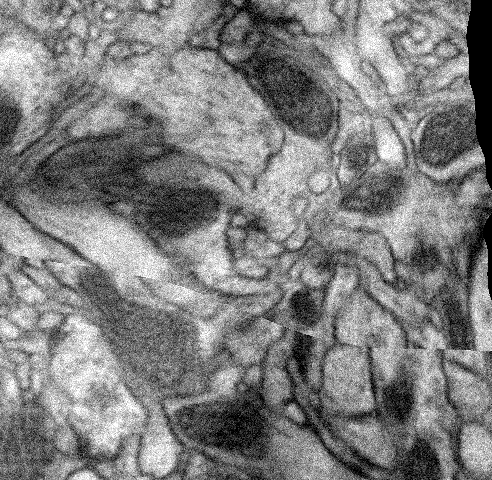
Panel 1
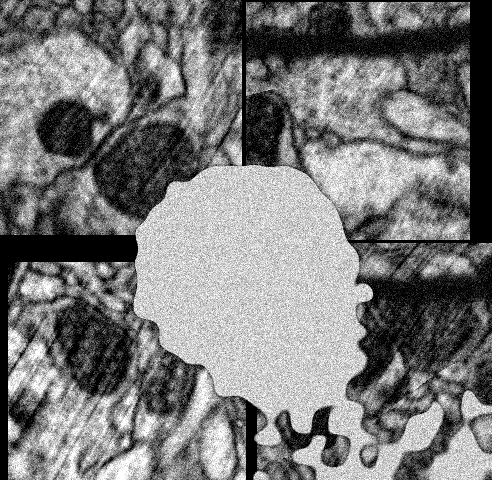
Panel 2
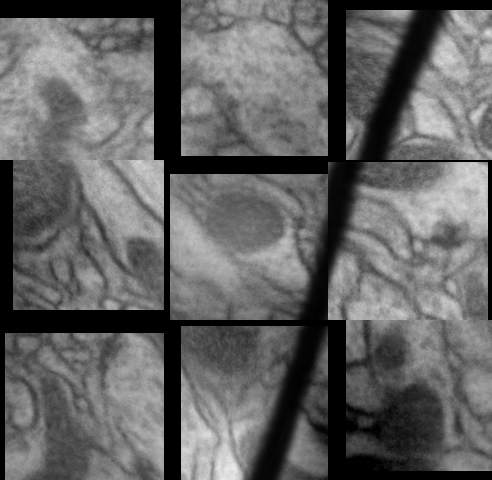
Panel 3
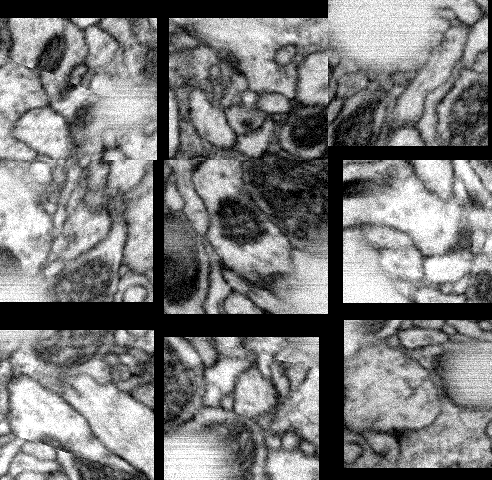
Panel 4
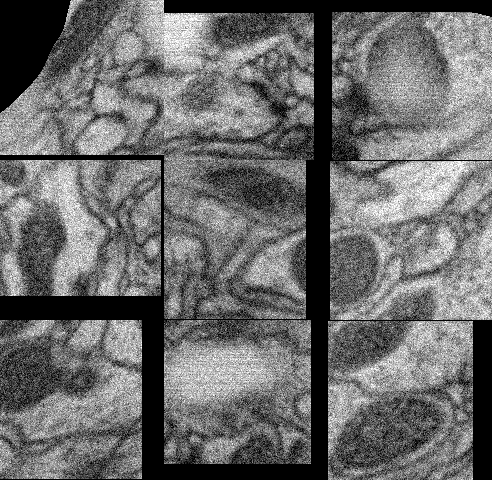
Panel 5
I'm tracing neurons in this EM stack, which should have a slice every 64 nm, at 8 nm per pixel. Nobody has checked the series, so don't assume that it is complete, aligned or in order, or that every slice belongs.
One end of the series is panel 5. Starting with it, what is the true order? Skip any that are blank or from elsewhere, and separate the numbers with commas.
5, 3, 1, 4, 2

